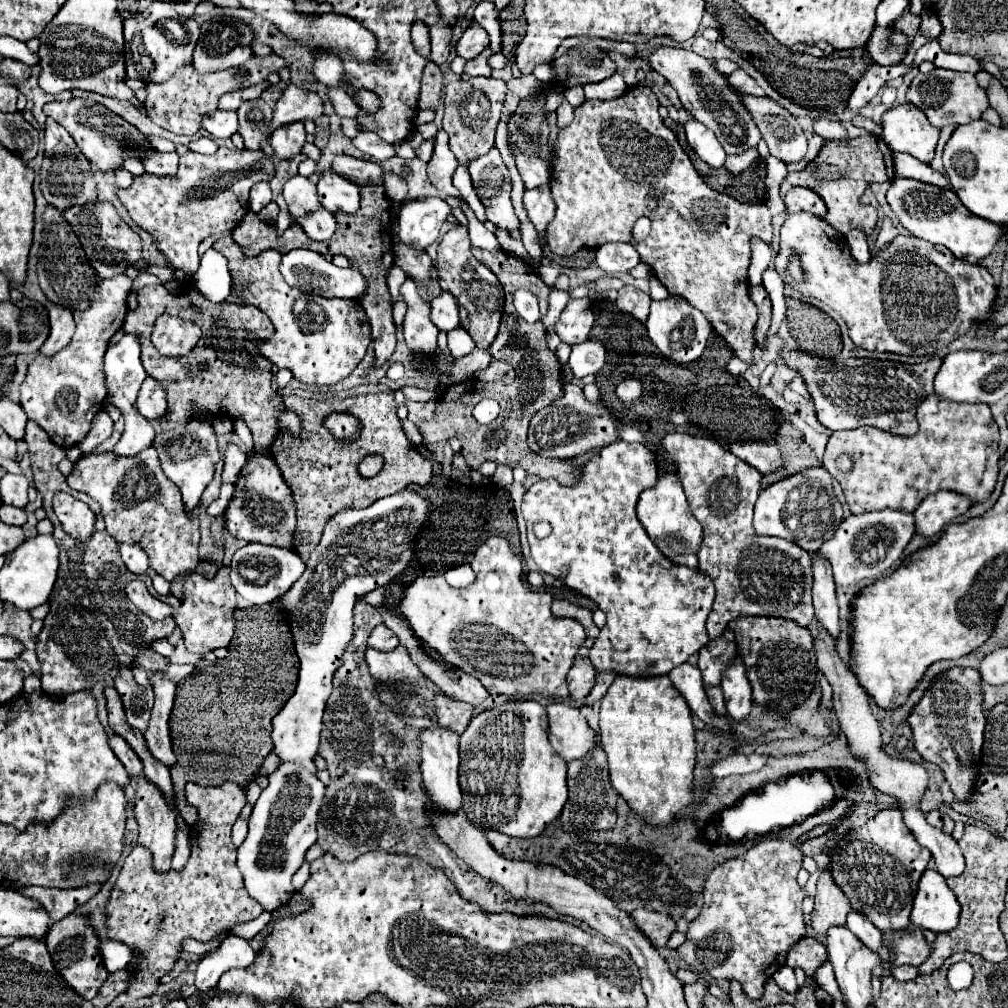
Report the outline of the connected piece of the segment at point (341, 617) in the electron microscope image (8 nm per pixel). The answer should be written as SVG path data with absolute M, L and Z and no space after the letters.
M402 489L388 497L382 497L380 501L372 503L366 509L358 509L358 511L348 509L332 517L332 521L328 521L322 533L320 543L306 561L306 571L296 581L296 585L292 585L292 589L284 597L280 597L282 609L290 613L288 623L292 623L294 645L300 659L300 675L294 695L288 699L282 711L272 719L272 727L274 727L272 753L278 757L278 769L268 775L268 787L260 793L260 799L256 801L254 811L248 819L248 837L238 847L238 869L244 875L244 885L248 893L266 895L266 899L290 899L294 895L294 887L290 879L294 871L304 863L306 851L318 839L316 837L318 811L326 795L326 785L316 777L314 757L318 755L320 749L320 733L324 729L322 717L326 711L326 701L332 693L332 679L334 673L340 669L344 649L352 639L354 605L366 593L390 585L410 567L414 559L416 537L420 533L420 527L428 519L430 511L432 511L432 503L426 497L422 497L412 489Z

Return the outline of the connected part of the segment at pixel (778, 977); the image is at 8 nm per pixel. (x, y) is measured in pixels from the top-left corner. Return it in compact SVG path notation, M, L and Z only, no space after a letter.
M788 965L780 967L780 969L772 975L772 979L776 981L776 985L778 985L780 989L784 989L784 991L788 991L788 993L796 993L796 991L800 989L798 983L796 983L794 971L792 971L792 967L788 967Z

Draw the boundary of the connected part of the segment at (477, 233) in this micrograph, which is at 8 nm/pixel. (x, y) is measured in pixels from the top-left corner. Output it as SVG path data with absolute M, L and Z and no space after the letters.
M464 207L464 213L466 213L466 217L468 217L468 221L470 221L470 225L468 225L468 231L470 231L470 239L472 239L472 245L474 247L478 247L478 249L484 249L484 251L490 251L490 253L502 253L502 247L500 247L500 243L498 243L498 239L496 239L496 235L494 233L490 233L476 217L474 217L474 213L468 209L468 207Z

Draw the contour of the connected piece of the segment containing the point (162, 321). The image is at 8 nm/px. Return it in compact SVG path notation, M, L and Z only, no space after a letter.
M164 313L154 323L152 345L162 355L184 355L198 343L200 335L200 327L194 323Z

